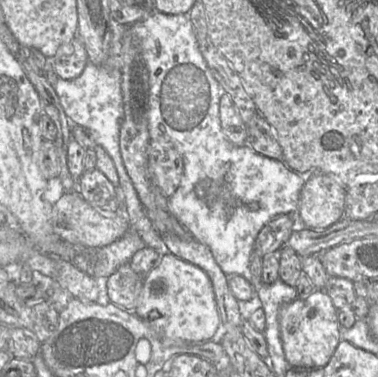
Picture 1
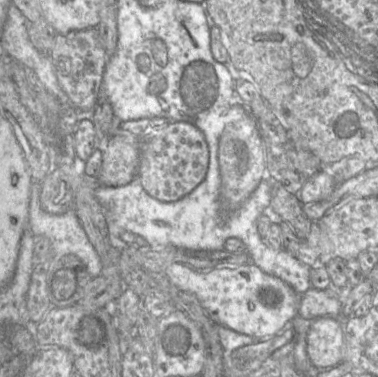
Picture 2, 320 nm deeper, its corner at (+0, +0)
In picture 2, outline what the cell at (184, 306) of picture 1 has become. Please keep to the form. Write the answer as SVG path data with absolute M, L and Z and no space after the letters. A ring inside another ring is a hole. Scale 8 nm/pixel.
M172 263L165 270L170 282L181 290L193 293L217 325L265 341L281 334L285 324L298 315L298 295L281 279L263 272L253 263L235 268L199 271L188 265Z

